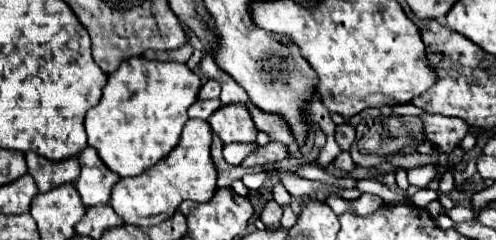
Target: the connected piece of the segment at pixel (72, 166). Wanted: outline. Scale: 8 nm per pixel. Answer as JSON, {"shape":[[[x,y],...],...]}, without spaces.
{"shape":[[[25,153],[25,159],[27,159],[29,175],[35,179],[41,193],[65,183],[75,183],[77,173],[81,173],[81,167],[77,165],[77,157],[71,157],[67,161],[49,161],[37,153]]]}

